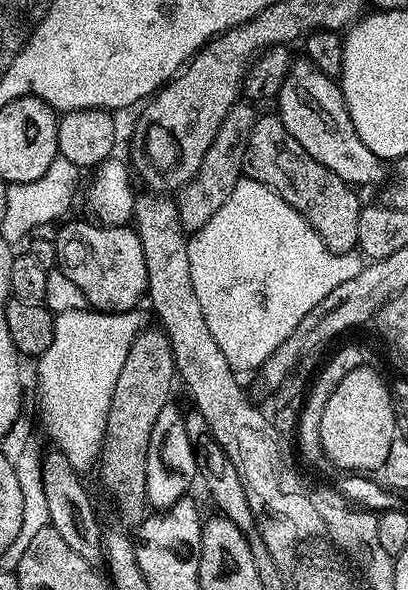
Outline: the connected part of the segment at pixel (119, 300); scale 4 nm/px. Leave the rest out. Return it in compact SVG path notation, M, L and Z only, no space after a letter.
M65 221L56 228L57 267L71 282L74 282L86 298L88 306L98 311L132 311L137 302L146 298L147 261L143 261L143 245L132 226L110 227L91 223Z

